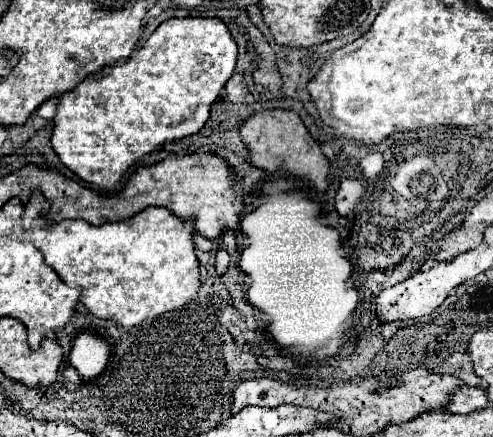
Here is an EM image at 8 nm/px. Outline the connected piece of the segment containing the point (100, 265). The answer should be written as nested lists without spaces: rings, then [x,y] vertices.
[[[34,191],[30,203],[22,215],[24,229],[30,231],[32,243],[44,253],[46,263],[60,275],[66,285],[80,285],[80,301],[100,319],[110,319],[122,327],[134,327],[144,321],[152,321],[164,313],[172,313],[184,303],[192,301],[200,289],[200,263],[196,259],[194,243],[194,219],[182,221],[176,213],[164,207],[146,207],[138,215],[118,223],[104,223],[94,227],[86,221],[60,221],[48,225],[42,215],[48,211],[48,203],[40,191]]]

